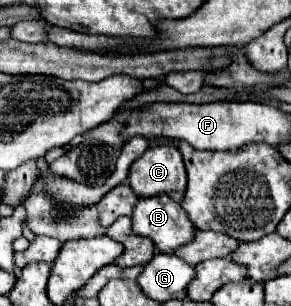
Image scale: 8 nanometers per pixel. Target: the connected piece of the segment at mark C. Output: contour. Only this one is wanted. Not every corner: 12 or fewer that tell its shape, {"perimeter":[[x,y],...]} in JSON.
{"perimeter":[[154,145],[130,165],[138,197],[186,189],[176,145]]}

